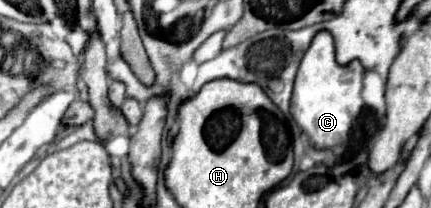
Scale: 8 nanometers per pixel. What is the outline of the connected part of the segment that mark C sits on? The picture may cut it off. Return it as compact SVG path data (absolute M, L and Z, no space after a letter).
M319 30L305 52L295 86L291 96L291 114L301 130L305 130L315 148L335 148L349 138L349 130L363 108L361 98L361 80L363 80L361 62L349 62L349 66L341 66L335 60L333 36L329 30Z

